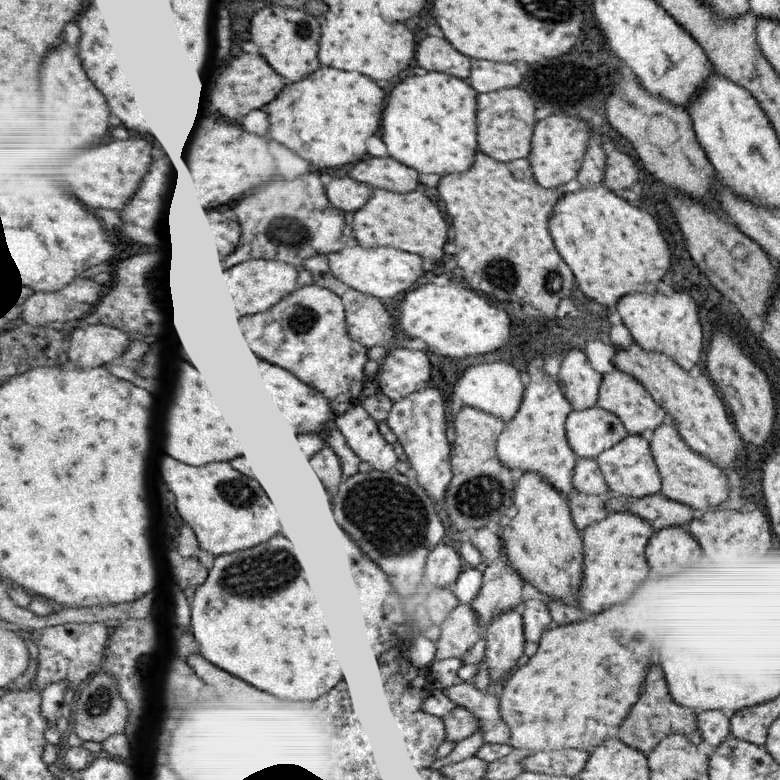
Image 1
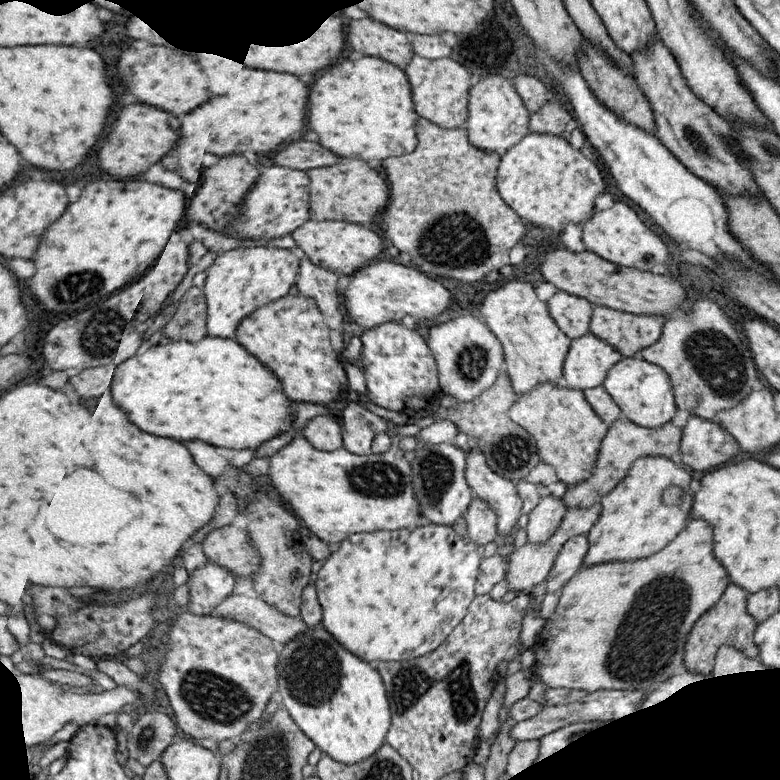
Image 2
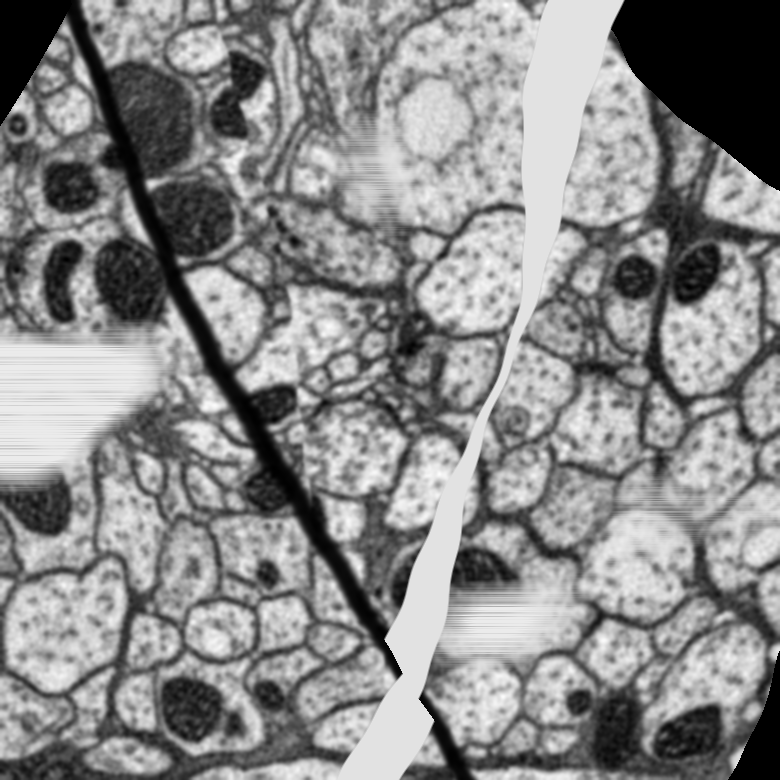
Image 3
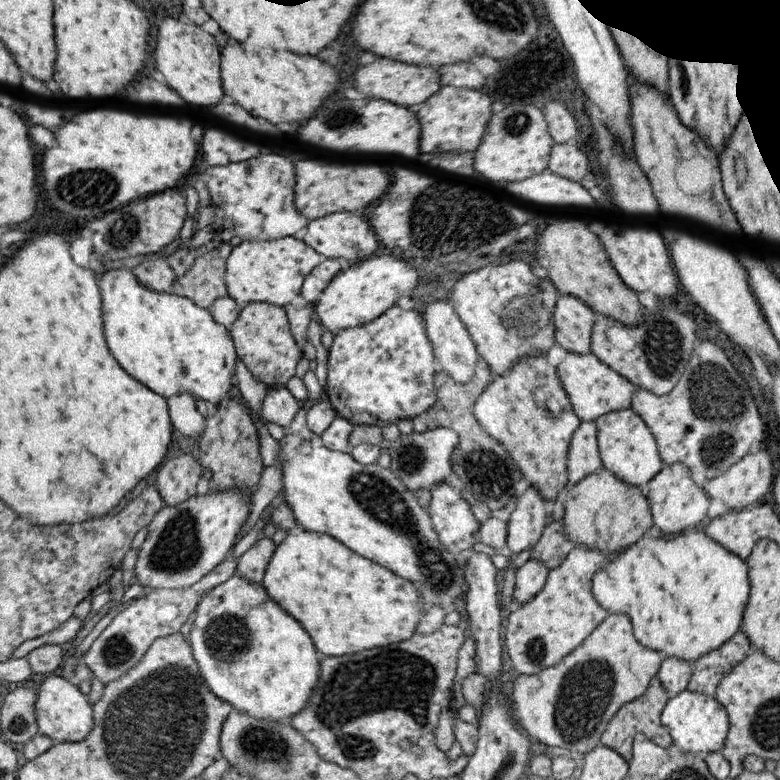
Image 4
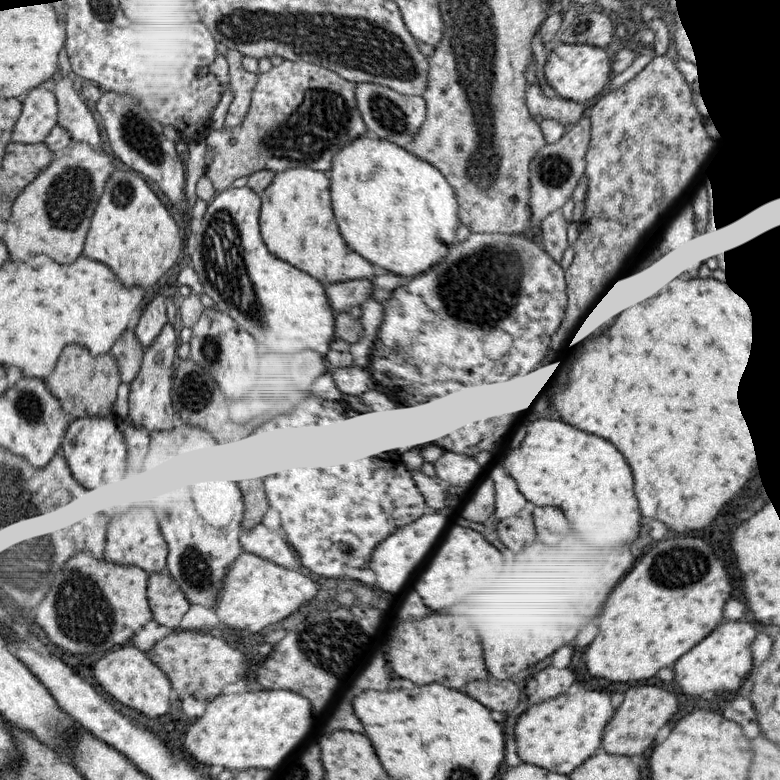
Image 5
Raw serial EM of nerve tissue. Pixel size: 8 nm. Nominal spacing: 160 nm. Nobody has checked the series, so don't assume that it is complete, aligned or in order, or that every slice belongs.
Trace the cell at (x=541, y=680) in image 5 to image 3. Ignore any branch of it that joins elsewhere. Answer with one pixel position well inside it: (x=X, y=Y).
(x=664, y=425)

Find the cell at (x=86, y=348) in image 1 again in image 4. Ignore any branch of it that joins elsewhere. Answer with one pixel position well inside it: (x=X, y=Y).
(x=157, y=276)

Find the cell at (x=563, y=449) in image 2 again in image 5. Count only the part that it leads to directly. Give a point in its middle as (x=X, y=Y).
(x=198, y=505)

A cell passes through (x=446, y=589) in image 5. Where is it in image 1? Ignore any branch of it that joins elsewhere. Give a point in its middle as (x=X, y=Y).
(x=251, y=287)

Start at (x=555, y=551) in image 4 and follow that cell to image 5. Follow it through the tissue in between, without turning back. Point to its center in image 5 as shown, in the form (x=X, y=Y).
(x=129, y=353)

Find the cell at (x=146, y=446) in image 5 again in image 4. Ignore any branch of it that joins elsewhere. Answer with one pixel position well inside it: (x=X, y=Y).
(x=583, y=458)

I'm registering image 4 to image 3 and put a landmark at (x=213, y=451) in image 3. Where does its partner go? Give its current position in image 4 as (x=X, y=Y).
(x=482, y=551)

